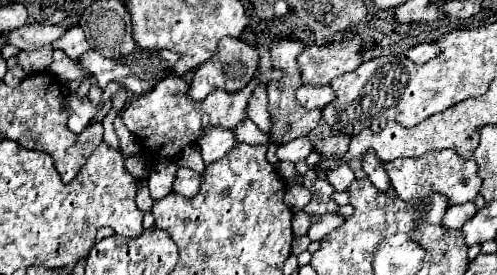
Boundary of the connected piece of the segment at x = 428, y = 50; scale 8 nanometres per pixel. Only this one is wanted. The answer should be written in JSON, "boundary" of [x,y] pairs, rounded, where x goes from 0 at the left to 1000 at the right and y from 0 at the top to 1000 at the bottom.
{"boundary":[[[849,156],[849,164],[837,164],[829,178],[821,178],[817,207],[825,222],[833,222],[837,236],[853,236],[857,222],[865,222],[869,207],[881,200],[881,171],[873,156]]]}

